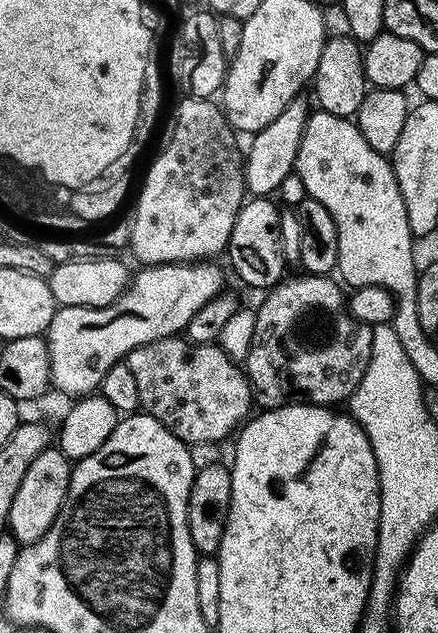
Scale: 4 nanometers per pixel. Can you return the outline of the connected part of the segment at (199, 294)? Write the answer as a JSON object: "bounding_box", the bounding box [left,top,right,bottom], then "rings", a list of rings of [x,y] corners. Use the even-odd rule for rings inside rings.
{"bounding_box":[45,261,224,397],"rings":[[[215,261],[191,263],[157,263],[142,268],[139,276],[130,280],[129,286],[115,303],[104,307],[59,307],[53,321],[47,326],[45,340],[51,356],[51,380],[54,390],[64,391],[70,397],[92,394],[100,386],[110,367],[126,360],[133,349],[170,335],[179,335],[189,325],[193,316],[210,299],[216,299],[224,290],[223,271]]]}

